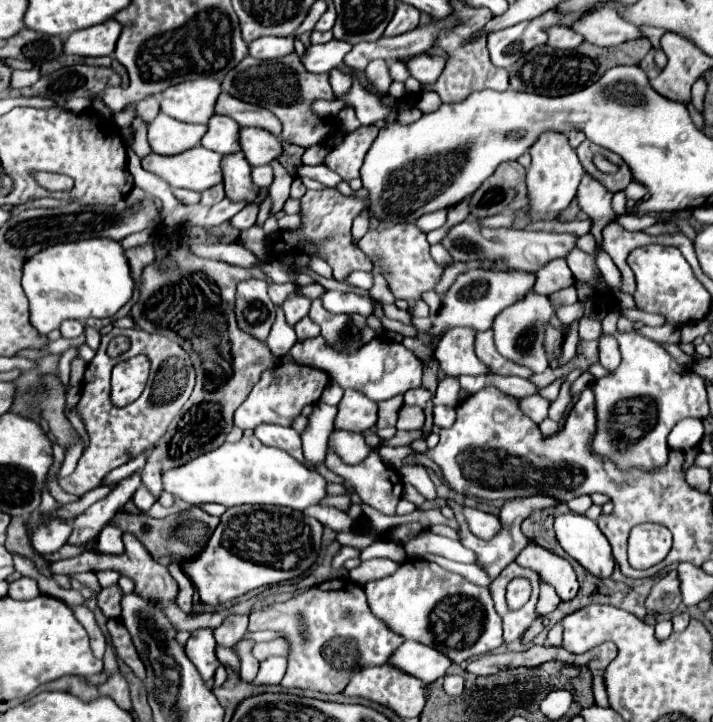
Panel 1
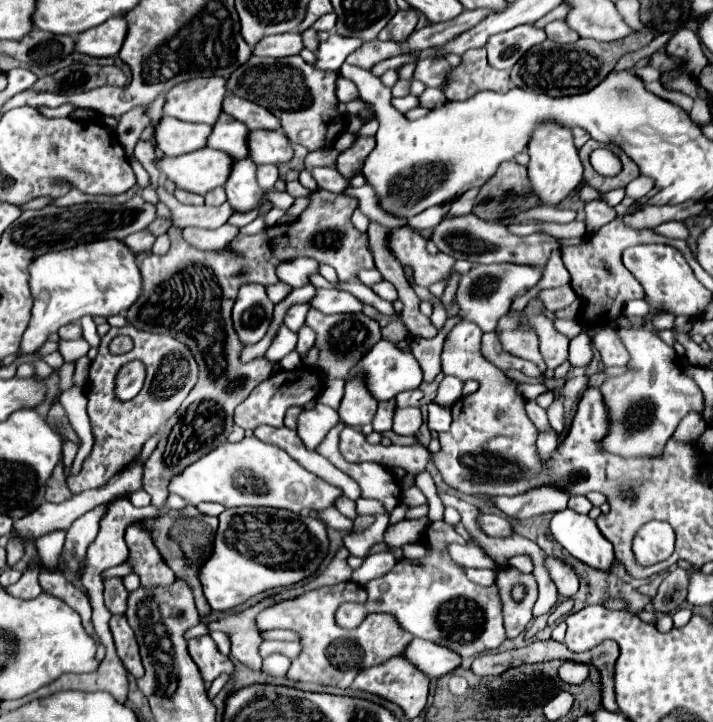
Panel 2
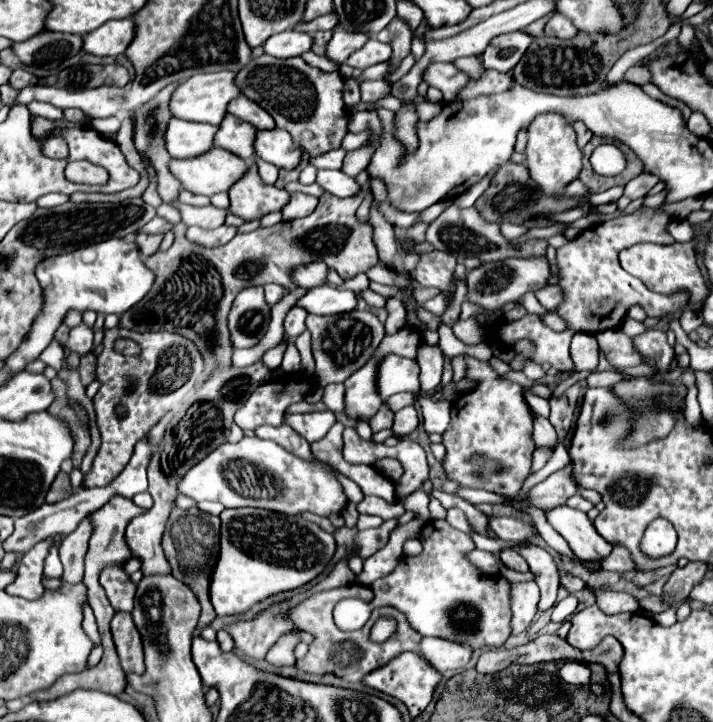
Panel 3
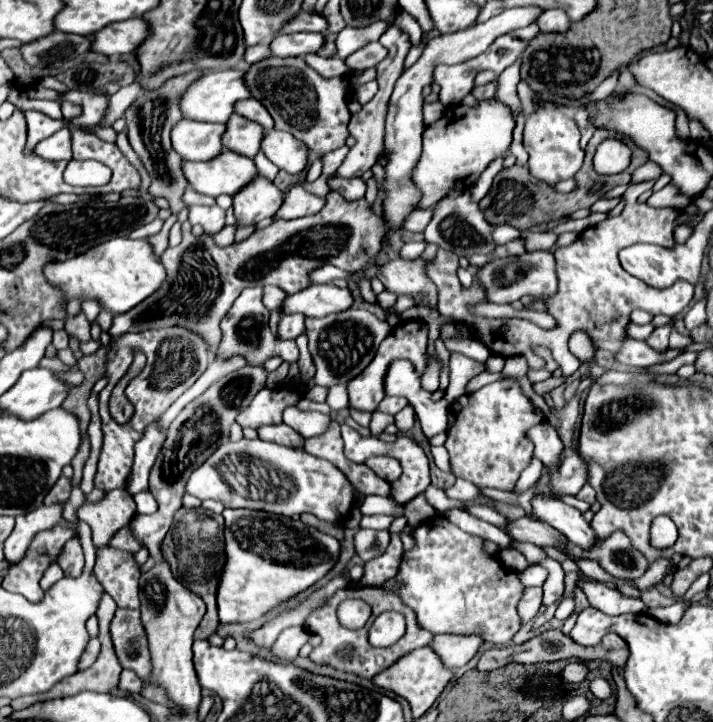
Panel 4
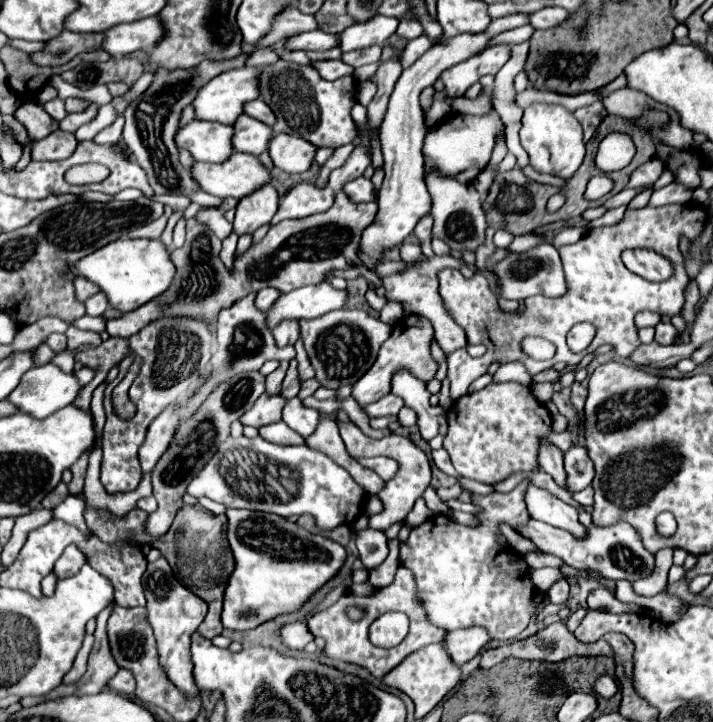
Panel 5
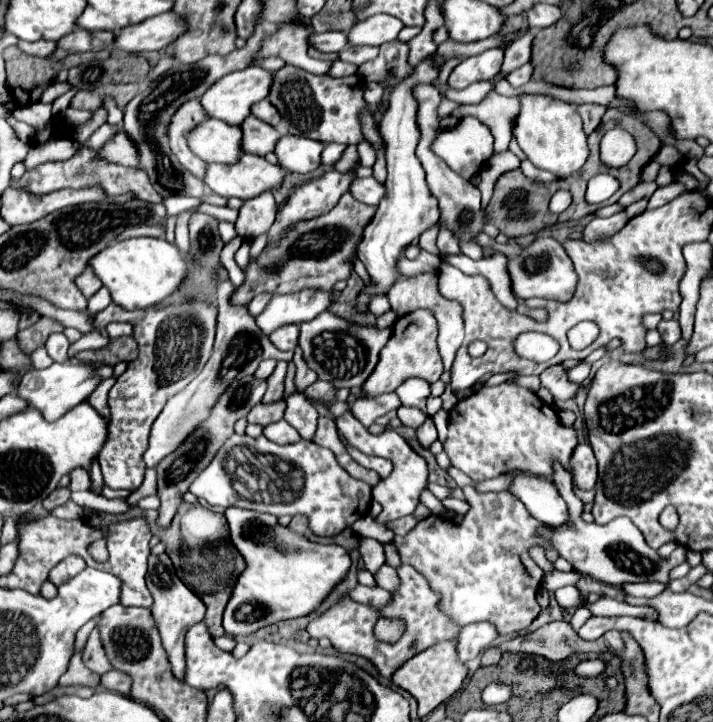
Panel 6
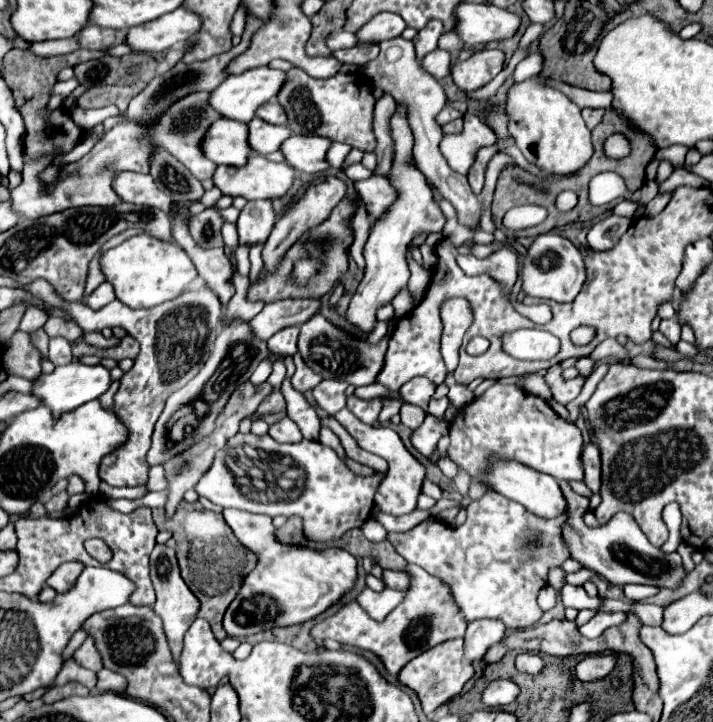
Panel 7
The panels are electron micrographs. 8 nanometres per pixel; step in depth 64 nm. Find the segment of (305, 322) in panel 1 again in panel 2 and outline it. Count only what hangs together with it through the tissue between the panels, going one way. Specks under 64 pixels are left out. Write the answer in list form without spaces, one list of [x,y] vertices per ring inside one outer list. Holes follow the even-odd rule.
[[[304,324],[300,328],[300,332],[298,332],[298,346],[296,346],[296,350],[304,354],[314,344],[314,340],[316,340],[316,332],[308,324]]]

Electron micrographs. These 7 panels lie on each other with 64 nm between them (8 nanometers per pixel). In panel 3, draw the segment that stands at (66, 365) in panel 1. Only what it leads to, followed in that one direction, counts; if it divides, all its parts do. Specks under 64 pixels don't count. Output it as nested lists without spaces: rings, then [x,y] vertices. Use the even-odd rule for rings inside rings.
[[[84,324],[76,326],[70,330],[70,336],[65,343],[65,347],[70,353],[78,353],[81,356],[88,354],[92,350],[92,330],[86,328]]]

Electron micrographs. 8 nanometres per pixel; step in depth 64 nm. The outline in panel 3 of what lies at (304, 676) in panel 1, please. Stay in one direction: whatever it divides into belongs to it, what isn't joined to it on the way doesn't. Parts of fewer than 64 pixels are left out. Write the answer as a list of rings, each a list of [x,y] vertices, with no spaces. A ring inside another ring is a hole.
[[[348,584],[348,586],[340,586],[334,590],[326,590],[326,592],[316,592],[310,598],[306,598],[304,602],[300,602],[298,606],[288,610],[286,616],[290,618],[294,628],[314,636],[314,640],[308,648],[308,654],[296,662],[298,670],[302,670],[306,674],[334,674],[346,682],[358,682],[364,674],[388,664],[388,660],[392,660],[394,656],[408,652],[408,650],[414,650],[416,644],[422,640],[422,636],[418,632],[414,632],[408,626],[408,622],[404,620],[404,616],[400,612],[396,612],[394,608],[376,608],[374,614],[370,616],[368,624],[364,624],[362,630],[342,632],[332,620],[332,610],[344,598],[360,598],[360,600],[368,602],[368,600],[372,600],[372,590],[362,584]],[[382,616],[392,616],[396,620],[396,632],[386,642],[372,642],[370,630],[372,630],[374,622]]]

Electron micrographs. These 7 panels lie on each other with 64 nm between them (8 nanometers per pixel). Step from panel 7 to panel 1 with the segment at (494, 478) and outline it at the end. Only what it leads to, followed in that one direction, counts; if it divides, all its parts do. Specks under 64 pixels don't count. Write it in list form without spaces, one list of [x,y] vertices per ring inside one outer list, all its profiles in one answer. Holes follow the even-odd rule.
[[[562,514],[554,522],[560,546],[578,560],[592,576],[606,580],[614,572],[614,558],[606,536],[594,520],[580,514]]]

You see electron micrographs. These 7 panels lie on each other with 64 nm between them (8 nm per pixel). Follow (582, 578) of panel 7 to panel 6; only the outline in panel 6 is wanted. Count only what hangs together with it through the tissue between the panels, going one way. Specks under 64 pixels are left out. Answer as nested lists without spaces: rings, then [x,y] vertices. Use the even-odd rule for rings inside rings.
[[[558,570],[546,572],[544,580],[542,580],[542,588],[548,590],[548,592],[554,592],[560,586],[574,584],[578,578],[580,578],[580,574],[576,574],[576,572],[558,572]]]

